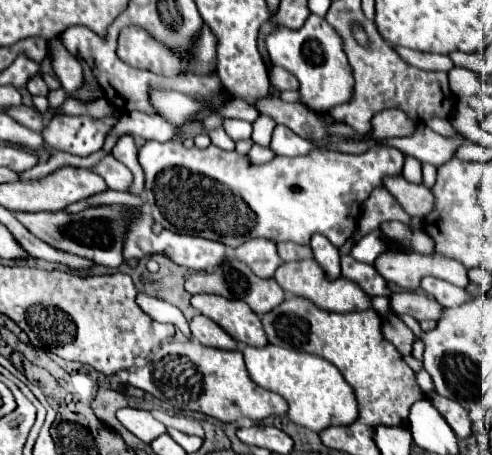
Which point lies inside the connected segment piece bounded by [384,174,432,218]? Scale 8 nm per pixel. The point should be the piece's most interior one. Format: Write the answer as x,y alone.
416,199

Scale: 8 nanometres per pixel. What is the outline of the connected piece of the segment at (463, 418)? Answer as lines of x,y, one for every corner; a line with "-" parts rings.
432,392
430,402
444,416
444,420
456,432
458,438
468,438
472,434
472,422
468,418
468,410
464,410
458,402
448,400
448,398
444,398
444,396
436,394
436,392

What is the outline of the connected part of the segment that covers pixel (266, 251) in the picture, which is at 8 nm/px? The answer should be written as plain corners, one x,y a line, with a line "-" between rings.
252,238
234,250
234,256
252,268
252,272
260,278
272,278
276,268
282,264
276,242
268,238

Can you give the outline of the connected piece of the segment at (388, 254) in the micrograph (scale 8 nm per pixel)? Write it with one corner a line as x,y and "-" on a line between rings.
392,248
380,254
374,262
374,268
388,280
398,284
404,290
416,290
420,286
420,278
436,276
458,288
466,288
468,270
460,266
460,262
452,262
448,258
424,256
424,254
400,254
400,250

